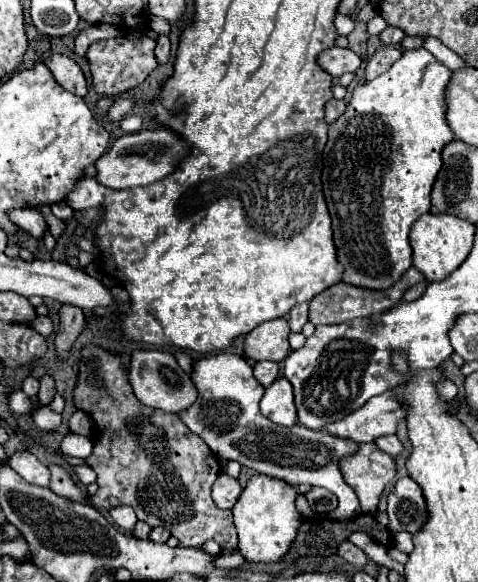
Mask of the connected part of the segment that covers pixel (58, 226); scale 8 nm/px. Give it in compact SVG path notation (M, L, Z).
M44 205L41 207L37 207L43 216L45 217L45 221L49 227L49 230L52 236L57 240L65 231L66 224L64 221L56 218L52 212L50 206Z

